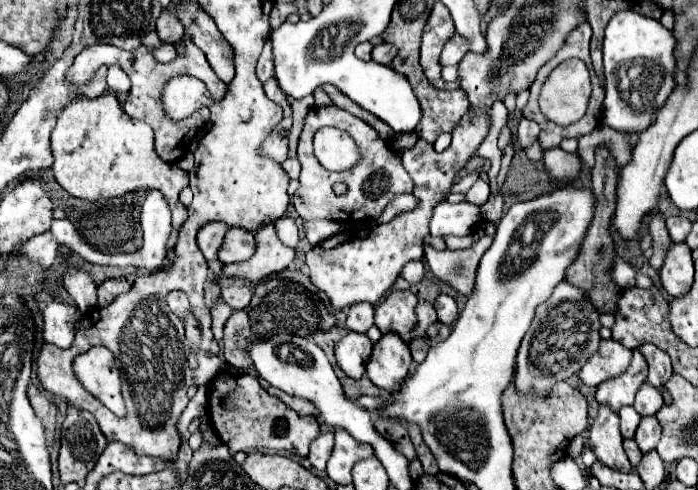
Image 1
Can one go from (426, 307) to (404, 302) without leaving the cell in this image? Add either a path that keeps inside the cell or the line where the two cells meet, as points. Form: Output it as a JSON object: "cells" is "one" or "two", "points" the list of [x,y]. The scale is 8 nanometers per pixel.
{"cells":"two","points":[[410,340],[412,331],[415,329],[415,326],[418,322],[415,314],[415,308],[418,299]]}

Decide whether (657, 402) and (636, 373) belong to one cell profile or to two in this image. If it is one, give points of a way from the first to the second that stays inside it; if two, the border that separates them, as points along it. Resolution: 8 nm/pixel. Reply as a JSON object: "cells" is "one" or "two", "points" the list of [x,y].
{"cells":"two","points":[[633,405],[637,390],[641,387],[641,384],[644,384],[646,381],[648,381]]}

